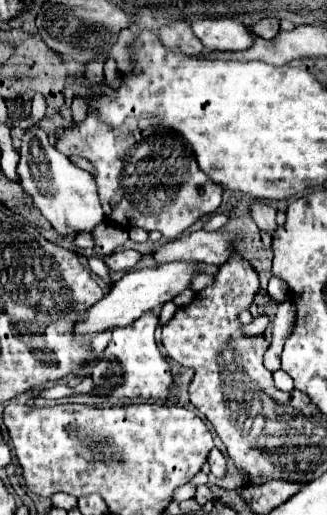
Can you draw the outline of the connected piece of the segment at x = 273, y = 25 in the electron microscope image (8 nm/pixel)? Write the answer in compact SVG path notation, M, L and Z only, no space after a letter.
M261 18L251 24L251 30L255 36L271 40L271 38L275 38L275 34L279 34L279 20L277 18Z

